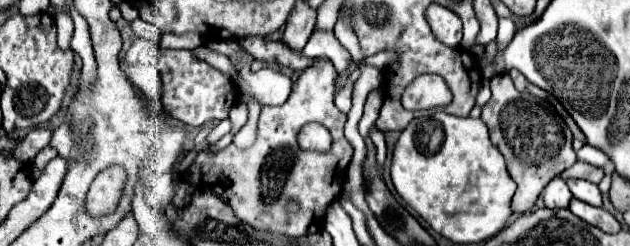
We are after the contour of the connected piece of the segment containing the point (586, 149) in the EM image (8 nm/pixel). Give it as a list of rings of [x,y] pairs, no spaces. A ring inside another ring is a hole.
[[[584,144],[578,152],[578,160],[584,160],[584,162],[588,162],[588,164],[594,164],[596,167],[604,168],[608,162],[610,162],[610,158],[602,152],[602,150],[596,150],[596,148],[592,148],[590,144]]]

